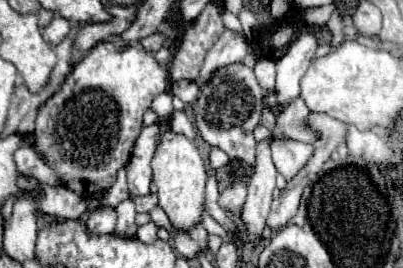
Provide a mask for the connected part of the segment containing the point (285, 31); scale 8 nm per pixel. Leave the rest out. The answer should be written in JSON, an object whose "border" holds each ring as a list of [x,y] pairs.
{"border":[[[279,27],[279,29],[273,33],[271,39],[273,39],[273,45],[275,45],[277,49],[281,49],[281,47],[289,45],[293,37],[295,37],[295,31],[293,31],[291,27]]]}

